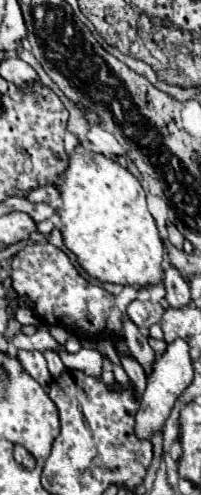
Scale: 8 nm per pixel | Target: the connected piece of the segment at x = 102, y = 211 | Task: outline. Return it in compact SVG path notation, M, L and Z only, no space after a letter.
M76 146L76 150L68 156L68 166L62 172L62 184L56 186L60 192L62 206L58 208L58 216L62 222L62 240L64 246L76 256L76 262L96 280L122 284L122 286L148 286L158 284L162 280L162 256L164 244L158 236L158 228L154 224L152 214L146 206L146 192L140 180L130 174L118 162L86 150L84 146Z

